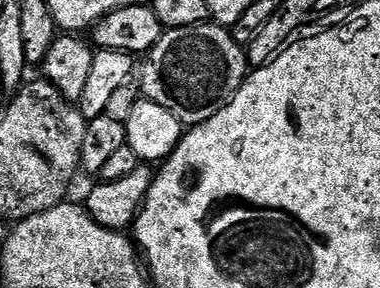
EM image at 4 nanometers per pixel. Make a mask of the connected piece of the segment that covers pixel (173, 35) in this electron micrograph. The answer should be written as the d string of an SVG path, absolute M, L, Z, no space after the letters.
M208 22L168 28L146 53L141 64L144 97L165 106L184 126L194 126L213 118L237 94L249 75L244 45L238 44L222 24Z

